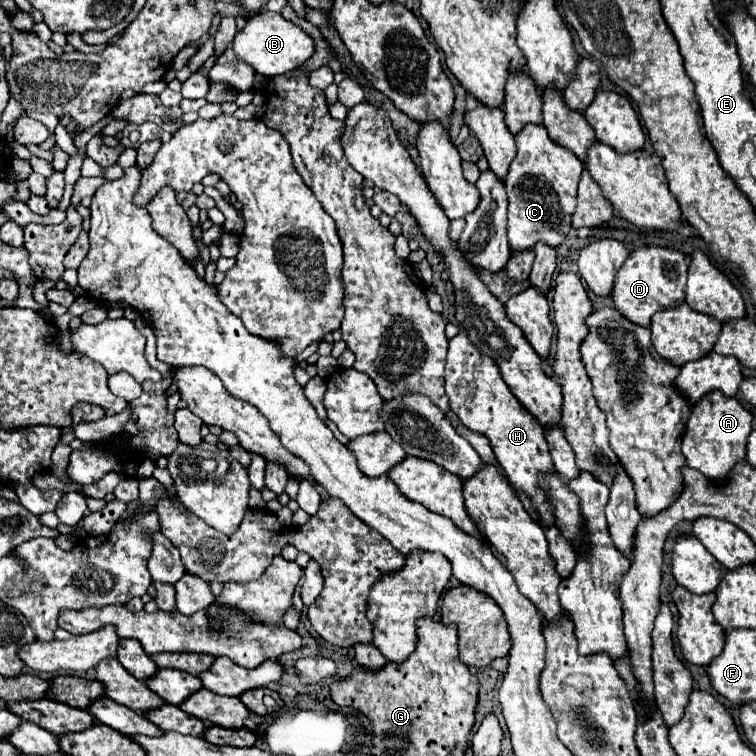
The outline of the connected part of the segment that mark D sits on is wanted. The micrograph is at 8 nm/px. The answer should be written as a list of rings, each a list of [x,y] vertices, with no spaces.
[[[638,247],[630,253],[630,257],[624,261],[620,271],[614,279],[612,289],[612,301],[614,307],[632,323],[648,327],[650,317],[666,307],[674,307],[684,301],[684,287],[686,287],[686,271],[688,271],[688,259],[678,249],[672,247]]]

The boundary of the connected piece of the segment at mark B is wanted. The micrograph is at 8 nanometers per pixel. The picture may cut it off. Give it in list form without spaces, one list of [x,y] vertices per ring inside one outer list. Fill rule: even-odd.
[[[256,13],[246,19],[244,29],[240,29],[232,41],[232,49],[238,59],[252,65],[264,77],[276,77],[288,73],[314,55],[314,39],[304,33],[298,25],[286,21],[280,13]]]

